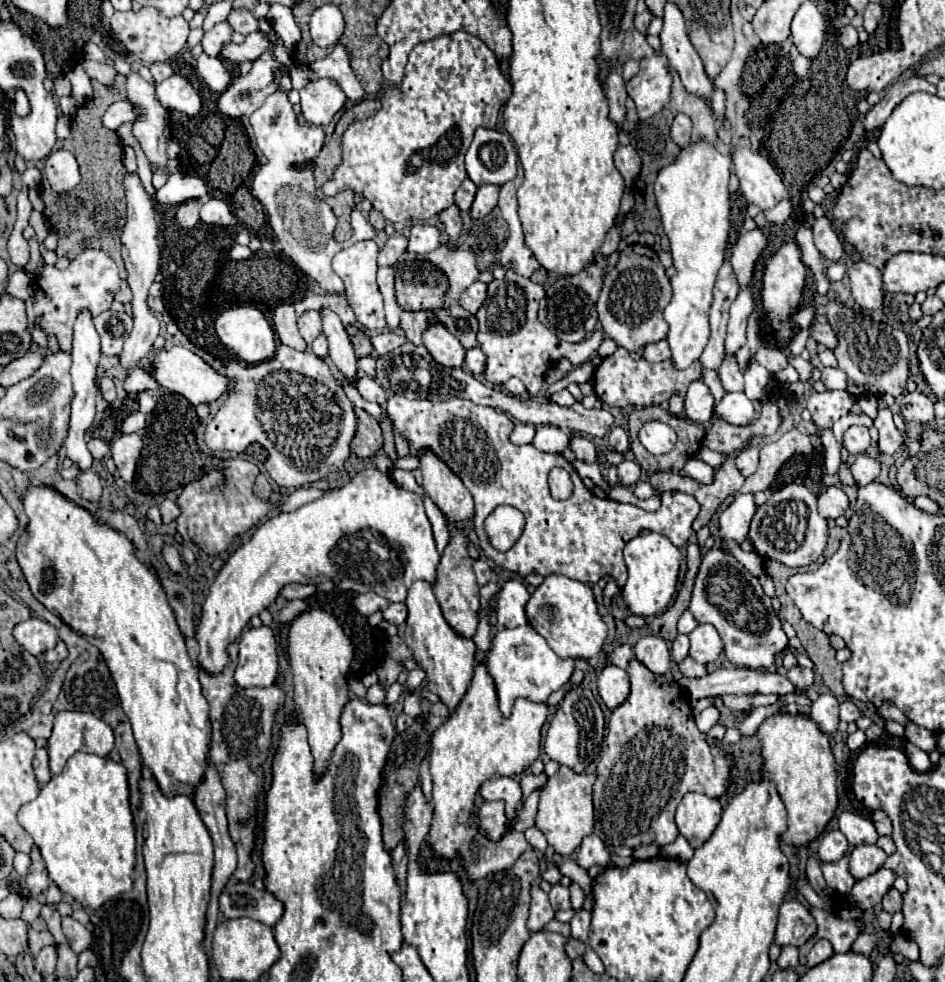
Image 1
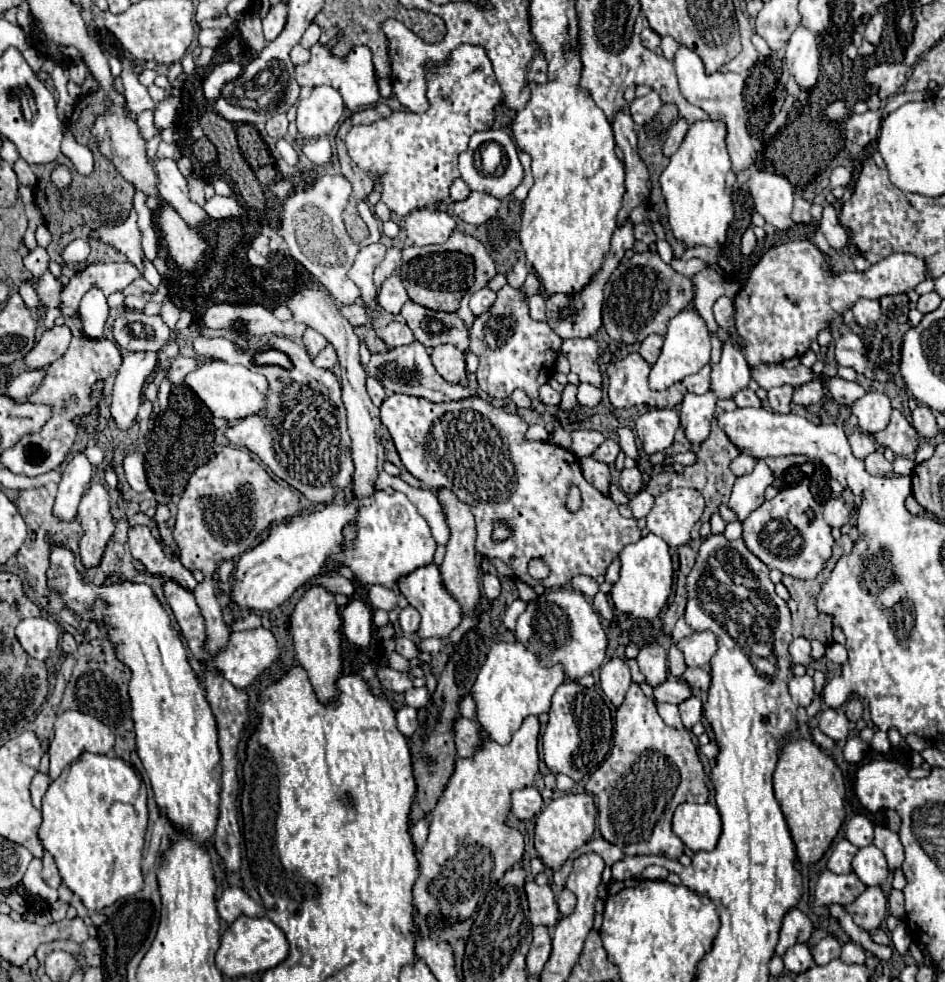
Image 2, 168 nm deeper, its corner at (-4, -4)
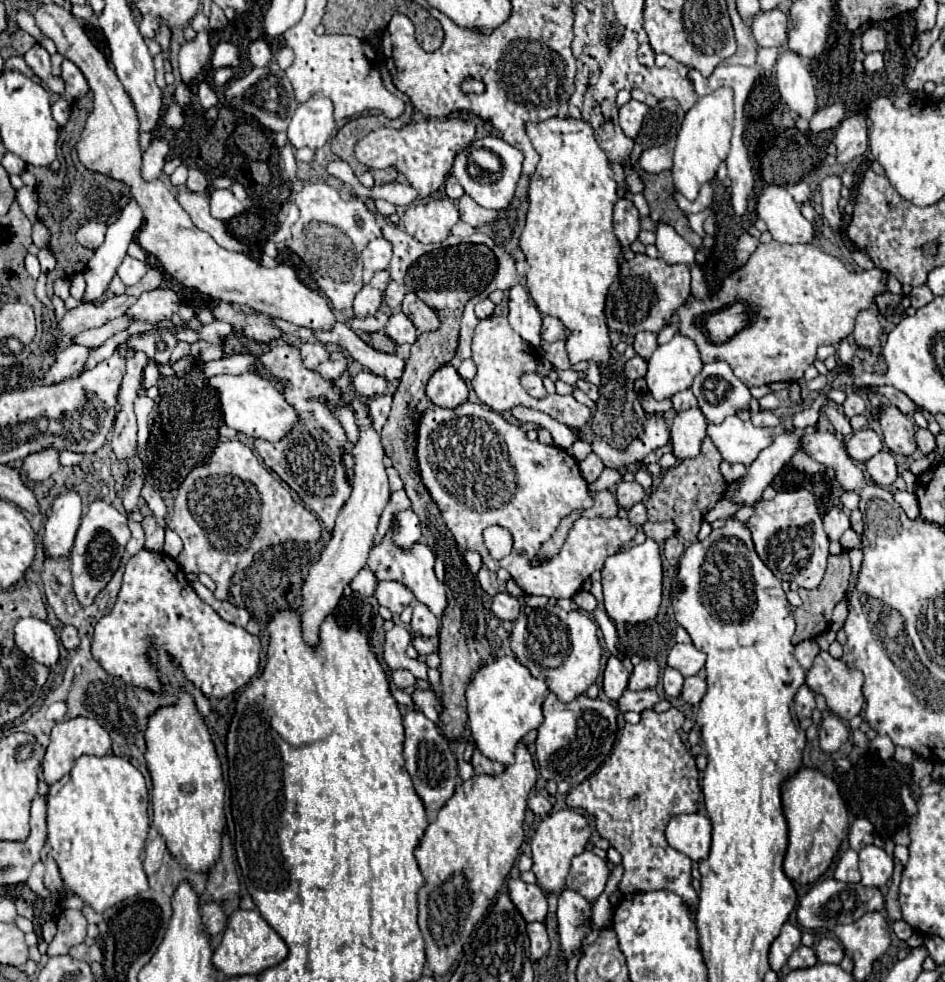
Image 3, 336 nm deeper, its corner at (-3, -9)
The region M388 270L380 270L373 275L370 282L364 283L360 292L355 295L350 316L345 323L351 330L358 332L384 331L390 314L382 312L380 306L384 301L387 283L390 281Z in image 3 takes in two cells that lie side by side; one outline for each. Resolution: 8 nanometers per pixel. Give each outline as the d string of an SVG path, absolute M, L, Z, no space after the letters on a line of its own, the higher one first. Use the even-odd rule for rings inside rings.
M380 270L373 275L370 282L364 283L360 292L355 295L350 316L366 318L380 310L387 283L390 281L389 275L388 270Z
M378 310L377 313L366 318L357 318L349 316L349 318L345 320L345 323L347 323L349 328L351 328L351 330L355 331L356 333L372 333L384 331L389 318L389 313Z

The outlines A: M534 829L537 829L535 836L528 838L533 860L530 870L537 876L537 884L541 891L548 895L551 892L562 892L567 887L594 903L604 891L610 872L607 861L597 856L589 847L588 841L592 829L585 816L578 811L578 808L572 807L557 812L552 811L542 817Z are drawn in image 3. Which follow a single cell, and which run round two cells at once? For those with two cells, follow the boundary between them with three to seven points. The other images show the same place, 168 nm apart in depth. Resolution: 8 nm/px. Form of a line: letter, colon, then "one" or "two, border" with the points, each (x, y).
A: two, border (589, 847), (578, 853), (571, 860), (565, 878), (566, 886)

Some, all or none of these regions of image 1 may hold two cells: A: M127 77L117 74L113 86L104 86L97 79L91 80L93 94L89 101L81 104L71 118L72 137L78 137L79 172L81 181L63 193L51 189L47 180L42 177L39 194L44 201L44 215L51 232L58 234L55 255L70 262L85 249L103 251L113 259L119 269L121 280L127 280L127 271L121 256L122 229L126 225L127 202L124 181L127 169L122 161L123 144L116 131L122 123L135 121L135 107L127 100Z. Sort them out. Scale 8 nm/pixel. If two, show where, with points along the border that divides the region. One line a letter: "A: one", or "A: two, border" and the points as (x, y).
A: two, border (126, 98), (116, 100), (102, 116), (102, 123), (107, 128), (115, 131)

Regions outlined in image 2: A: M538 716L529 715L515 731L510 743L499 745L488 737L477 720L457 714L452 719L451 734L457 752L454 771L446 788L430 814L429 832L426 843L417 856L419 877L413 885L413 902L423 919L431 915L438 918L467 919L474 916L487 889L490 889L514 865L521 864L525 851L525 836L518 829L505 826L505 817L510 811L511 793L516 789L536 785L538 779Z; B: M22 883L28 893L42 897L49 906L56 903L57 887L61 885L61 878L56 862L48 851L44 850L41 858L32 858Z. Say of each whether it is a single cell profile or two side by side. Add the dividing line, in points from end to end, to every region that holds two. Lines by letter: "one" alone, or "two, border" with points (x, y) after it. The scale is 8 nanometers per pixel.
A: two, border (480, 727), (478, 729), (480, 742), (474, 751), (469, 756), (457, 756)
B: two, border (41, 858), (40, 876), (56, 890)

